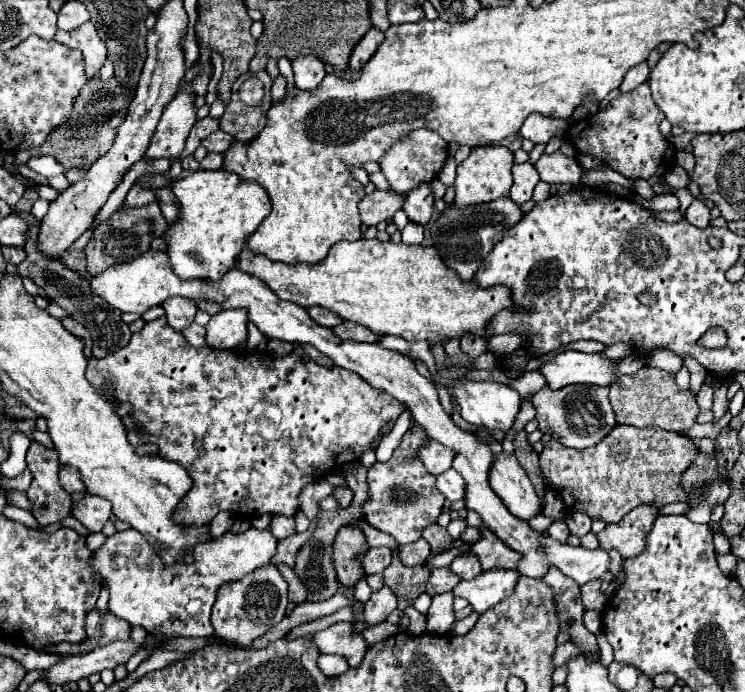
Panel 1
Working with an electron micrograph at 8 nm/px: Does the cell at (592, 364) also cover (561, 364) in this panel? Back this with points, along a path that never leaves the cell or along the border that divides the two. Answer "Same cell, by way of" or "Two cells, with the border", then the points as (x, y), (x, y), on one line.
Same cell, by way of (571, 368)

